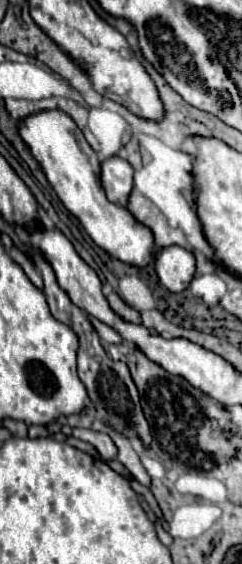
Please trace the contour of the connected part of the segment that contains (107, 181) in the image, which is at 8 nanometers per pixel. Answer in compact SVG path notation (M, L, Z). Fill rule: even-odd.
M118 156L104 160L102 162L102 186L104 186L104 192L110 202L124 206L134 188L132 166Z

